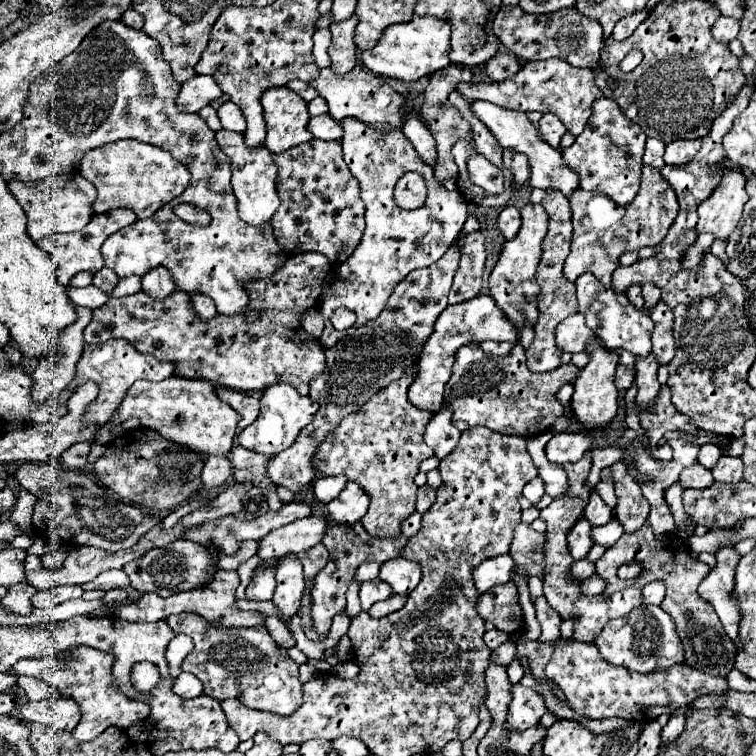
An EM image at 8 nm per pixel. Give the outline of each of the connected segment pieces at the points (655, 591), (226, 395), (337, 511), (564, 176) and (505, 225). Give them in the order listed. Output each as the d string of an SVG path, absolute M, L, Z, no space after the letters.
M654 581L654 583L650 583L650 585L646 585L644 589L642 589L642 601L648 605L660 605L662 603L662 599L664 599L664 595L666 595L666 587L662 585L662 581Z
M218 387L216 395L242 415L240 429L244 429L244 427L248 427L248 425L252 425L256 421L258 411L260 411L260 401L258 401L256 395L242 393L238 389L226 389L226 387Z
M348 481L344 491L334 501L330 501L326 507L328 507L332 521L354 525L356 521L362 519L362 515L366 515L368 505L370 505L370 497L366 495L366 491L354 481Z
M474 101L472 111L492 131L492 135L498 139L502 149L520 151L528 157L530 173L532 173L530 175L532 187L556 189L556 191L564 193L564 197L570 197L570 193L574 193L578 189L578 173L574 173L570 167L566 167L566 161L562 159L560 151L552 149L550 145L546 145L546 141L542 141L542 137L538 137L538 129L528 121L528 117L524 113L510 111L510 109L504 109L494 103L486 103L486 101Z
M506 205L506 207L502 209L502 213L498 215L496 223L498 223L500 233L502 233L506 239L514 239L516 233L518 233L518 229L520 229L520 225L522 225L520 211L518 211L514 205Z

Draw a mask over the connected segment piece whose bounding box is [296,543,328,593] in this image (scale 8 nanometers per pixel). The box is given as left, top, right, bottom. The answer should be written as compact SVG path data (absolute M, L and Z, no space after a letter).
M318 543L316 547L302 551L296 555L296 559L300 559L302 567L304 567L304 577L306 577L306 587L304 593L310 593L312 585L314 585L314 577L322 571L322 567L328 563L328 551L322 543Z

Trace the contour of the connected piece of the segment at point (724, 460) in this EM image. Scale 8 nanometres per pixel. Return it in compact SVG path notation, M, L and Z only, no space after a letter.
M722 455L718 463L712 467L712 475L720 483L738 483L742 481L742 461L738 457Z

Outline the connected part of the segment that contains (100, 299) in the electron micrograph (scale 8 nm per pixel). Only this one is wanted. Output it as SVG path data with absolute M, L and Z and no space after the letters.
M90 285L84 289L76 289L76 287L68 287L68 297L74 301L74 305L80 307L88 307L88 309L98 309L102 307L102 303L108 301L108 295L104 291L100 291L98 287Z

